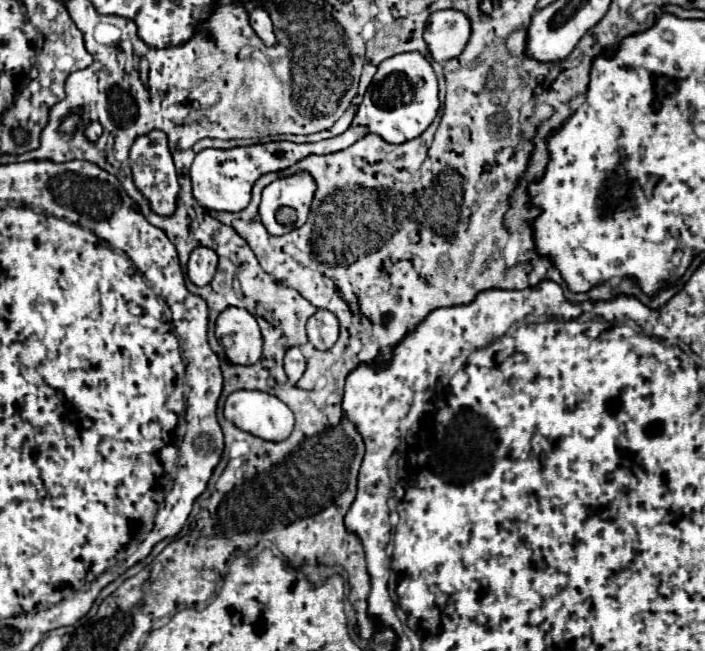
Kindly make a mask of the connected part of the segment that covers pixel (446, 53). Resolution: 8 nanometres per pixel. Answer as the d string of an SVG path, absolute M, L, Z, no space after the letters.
M443 9L429 15L425 27L425 41L435 61L443 63L457 57L469 43L471 23L465 13L457 9Z

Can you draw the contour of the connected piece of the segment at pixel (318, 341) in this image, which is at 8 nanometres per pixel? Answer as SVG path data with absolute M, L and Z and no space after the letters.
M317 311L309 321L307 321L307 337L313 343L315 349L325 351L335 345L339 337L339 321L333 313L329 311Z

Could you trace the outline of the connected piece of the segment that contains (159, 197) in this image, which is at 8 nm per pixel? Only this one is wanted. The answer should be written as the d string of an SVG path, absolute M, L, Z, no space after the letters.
M159 129L139 137L131 147L131 169L133 169L133 181L137 189L145 195L145 199L151 203L151 209L159 215L171 215L175 211L175 201L179 193L177 173L173 159L169 157L169 145L167 135Z

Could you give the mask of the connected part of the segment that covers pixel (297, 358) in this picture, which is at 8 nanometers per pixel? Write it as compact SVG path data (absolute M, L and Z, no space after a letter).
M291 347L287 353L285 353L285 373L289 377L291 383L297 383L301 379L301 375L305 373L305 357L301 353L299 347Z

